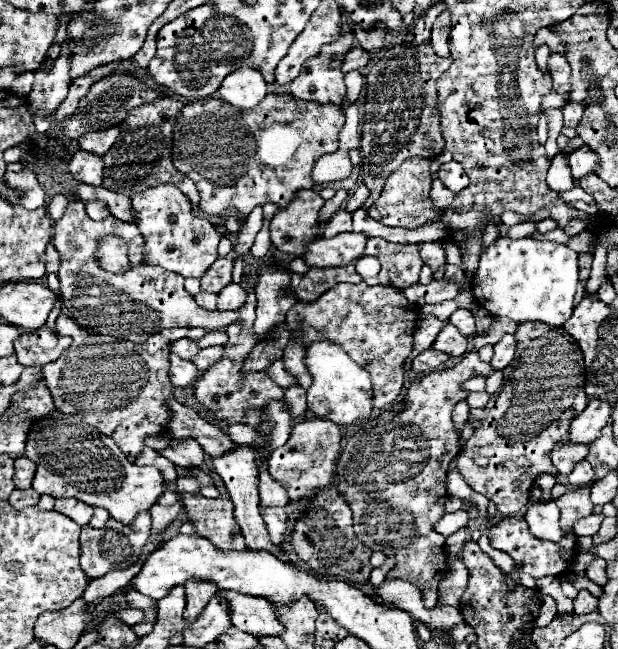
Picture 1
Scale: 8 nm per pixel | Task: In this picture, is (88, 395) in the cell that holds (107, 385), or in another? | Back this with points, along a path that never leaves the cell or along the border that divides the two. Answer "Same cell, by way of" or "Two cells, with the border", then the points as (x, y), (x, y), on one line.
Same cell, by way of (92, 396)

